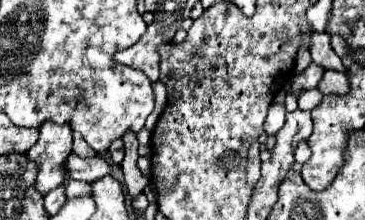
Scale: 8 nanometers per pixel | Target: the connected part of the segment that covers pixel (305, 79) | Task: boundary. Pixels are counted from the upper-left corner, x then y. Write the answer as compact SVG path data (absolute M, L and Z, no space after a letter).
M310 63L308 65L308 71L302 71L298 73L294 79L292 79L292 89L294 89L294 95L298 95L300 89L312 89L312 87L318 87L322 75L324 75L324 67L316 65L316 63Z

